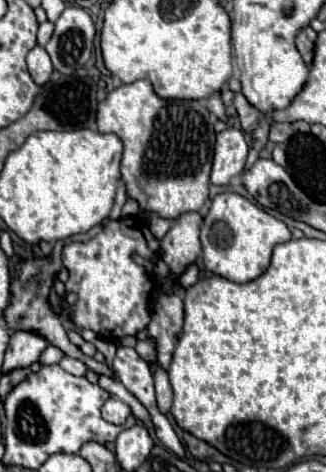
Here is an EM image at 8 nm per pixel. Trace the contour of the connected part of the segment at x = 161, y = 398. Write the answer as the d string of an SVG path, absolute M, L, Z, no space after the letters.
M155 369L153 371L153 379L155 379L155 393L157 393L157 407L161 413L169 413L171 409L171 401L173 401L173 391L171 391L171 383L167 377L167 371L163 369Z

